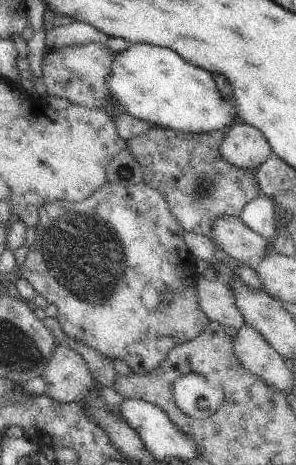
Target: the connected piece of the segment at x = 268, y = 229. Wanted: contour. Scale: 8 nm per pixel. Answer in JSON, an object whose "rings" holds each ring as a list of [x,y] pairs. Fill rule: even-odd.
{"rings":[[[259,194],[252,201],[244,205],[239,218],[255,233],[262,235],[267,240],[276,236],[278,231],[274,224],[274,208],[276,204],[273,199]]]}

